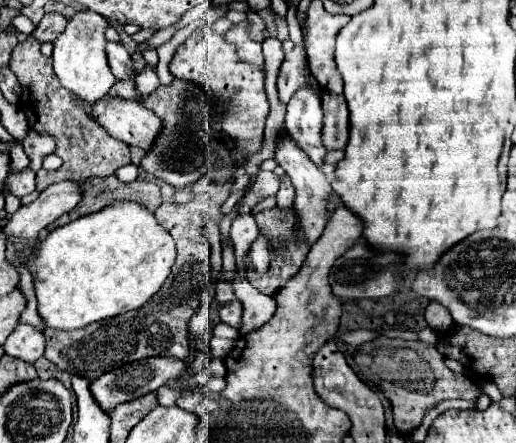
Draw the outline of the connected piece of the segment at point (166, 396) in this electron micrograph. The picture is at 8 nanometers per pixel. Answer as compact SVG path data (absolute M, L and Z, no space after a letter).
M162 387L162 389L158 389L158 403L160 405L174 405L176 403L176 399L182 395L184 391L176 391L176 389L170 389L170 387Z

